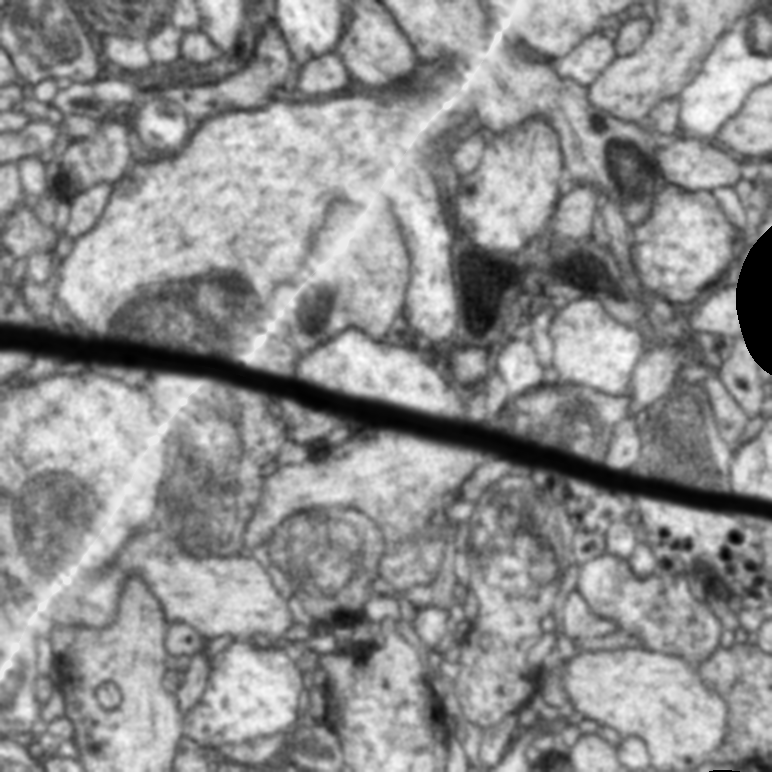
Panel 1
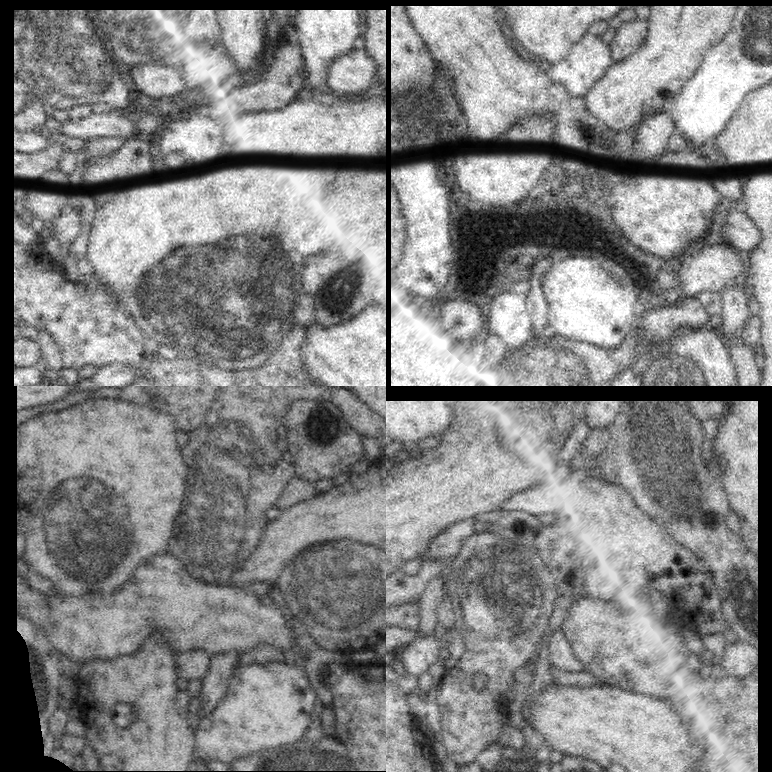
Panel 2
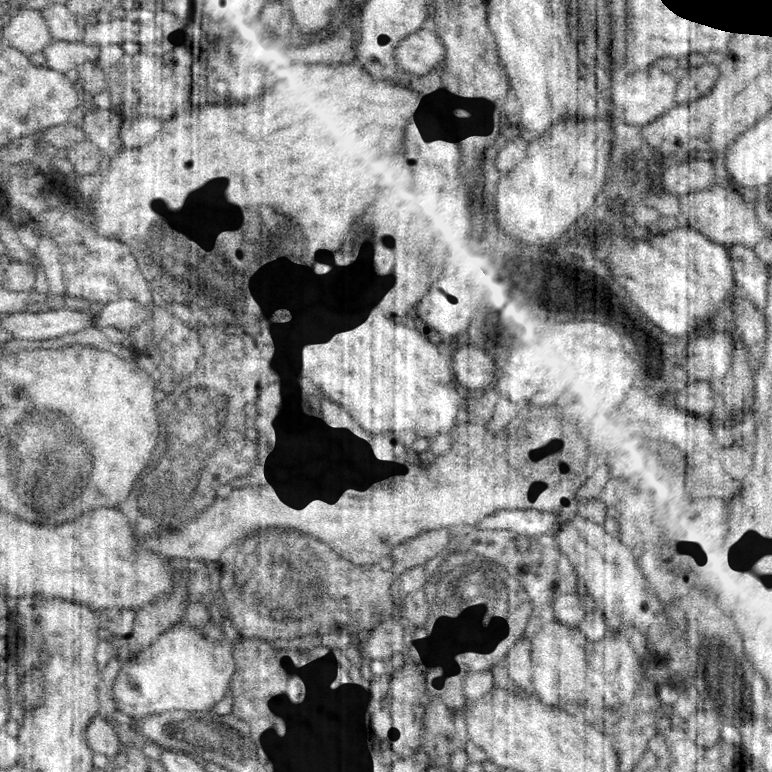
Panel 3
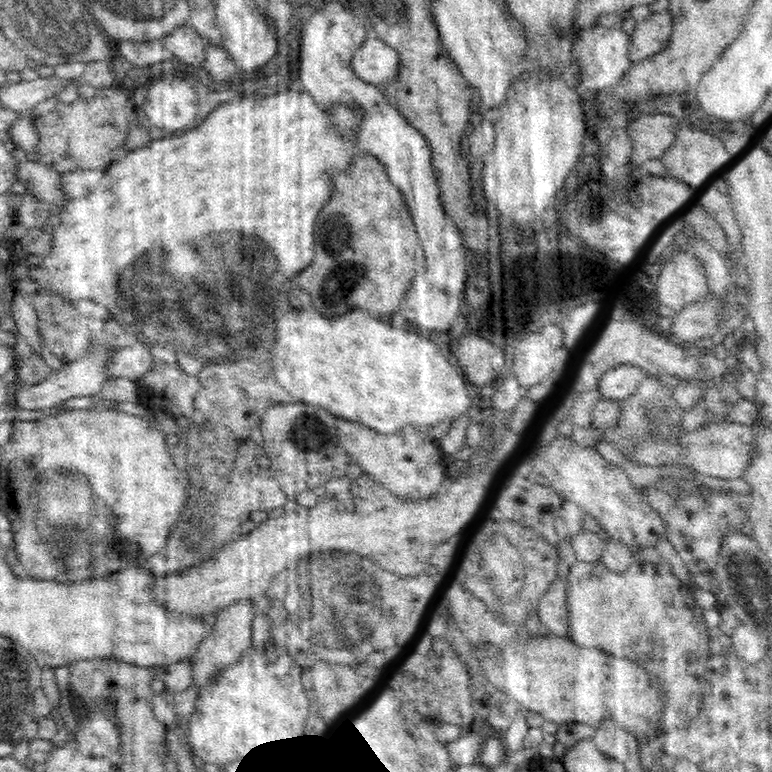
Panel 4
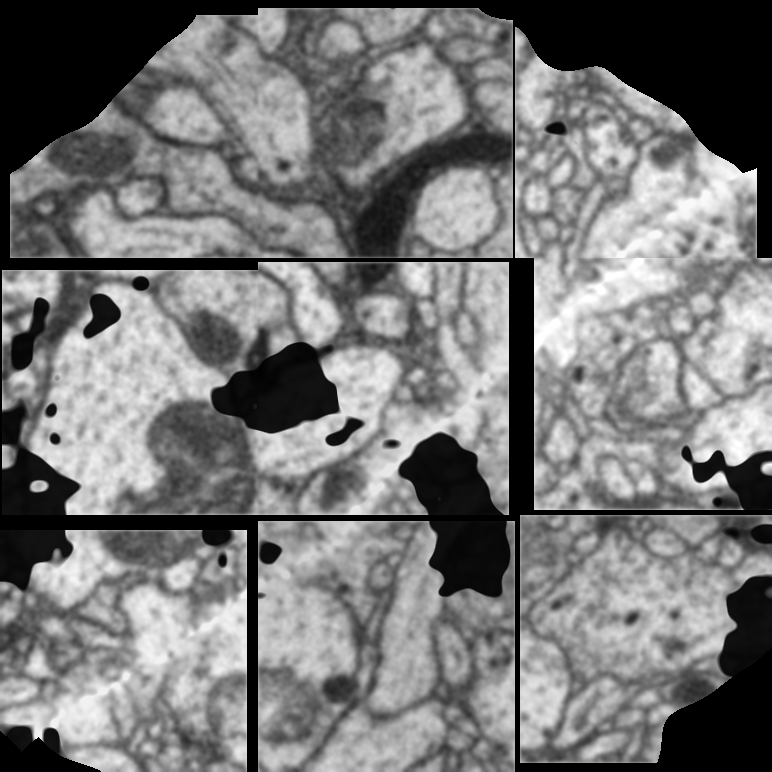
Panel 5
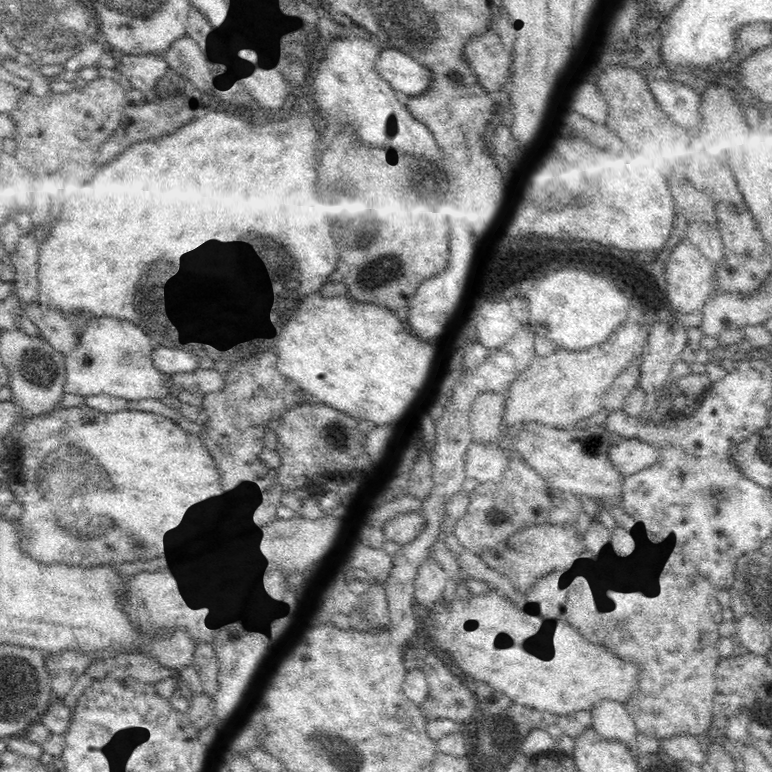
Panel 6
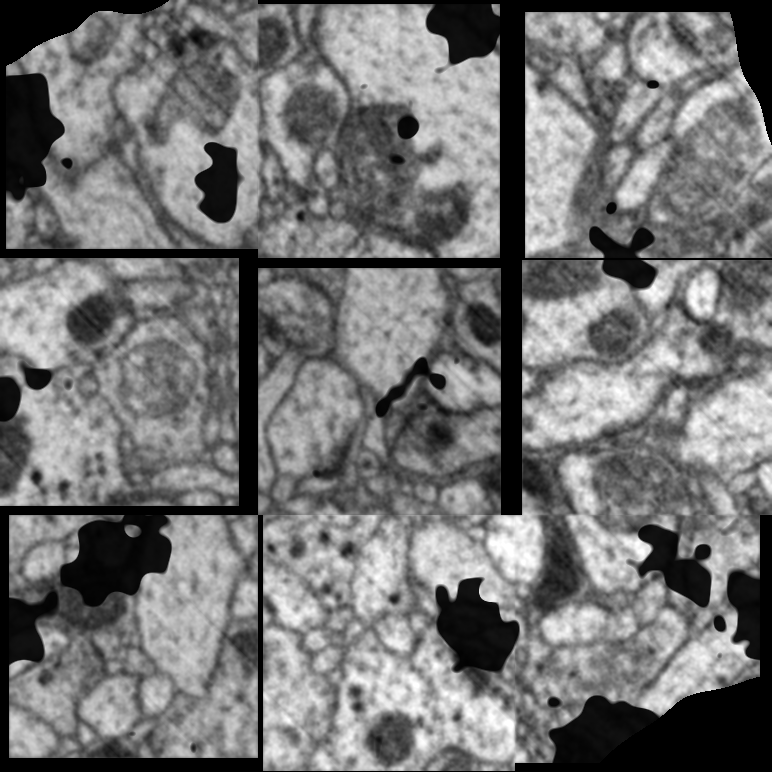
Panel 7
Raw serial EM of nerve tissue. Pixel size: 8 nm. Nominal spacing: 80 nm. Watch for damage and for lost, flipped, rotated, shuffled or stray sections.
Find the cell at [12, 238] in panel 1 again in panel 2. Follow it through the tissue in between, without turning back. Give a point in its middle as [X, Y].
[43, 200]

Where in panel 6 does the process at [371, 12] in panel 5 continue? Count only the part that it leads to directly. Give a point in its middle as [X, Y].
[634, 115]

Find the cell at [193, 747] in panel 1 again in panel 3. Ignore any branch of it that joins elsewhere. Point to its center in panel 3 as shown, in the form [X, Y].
[98, 735]

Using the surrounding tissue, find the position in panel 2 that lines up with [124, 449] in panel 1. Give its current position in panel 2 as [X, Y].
[147, 462]

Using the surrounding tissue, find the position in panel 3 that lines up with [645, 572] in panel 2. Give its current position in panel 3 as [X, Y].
[630, 631]

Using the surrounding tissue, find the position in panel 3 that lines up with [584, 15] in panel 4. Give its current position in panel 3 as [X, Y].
[643, 50]

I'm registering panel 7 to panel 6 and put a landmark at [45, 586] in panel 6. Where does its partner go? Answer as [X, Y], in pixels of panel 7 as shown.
[86, 106]

